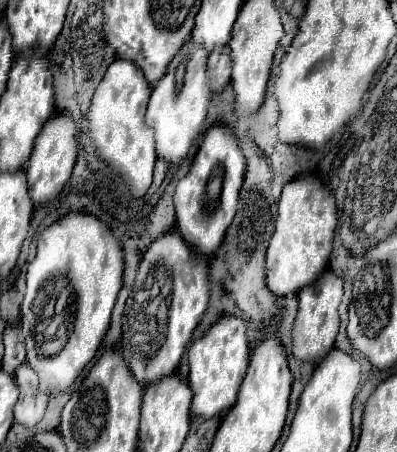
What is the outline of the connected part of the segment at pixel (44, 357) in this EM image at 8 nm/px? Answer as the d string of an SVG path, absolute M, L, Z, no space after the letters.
M70 212L40 234L38 254L28 266L26 296L20 308L20 332L28 344L26 362L40 378L40 390L64 392L96 356L110 326L110 314L122 288L124 258L116 236L90 214Z

